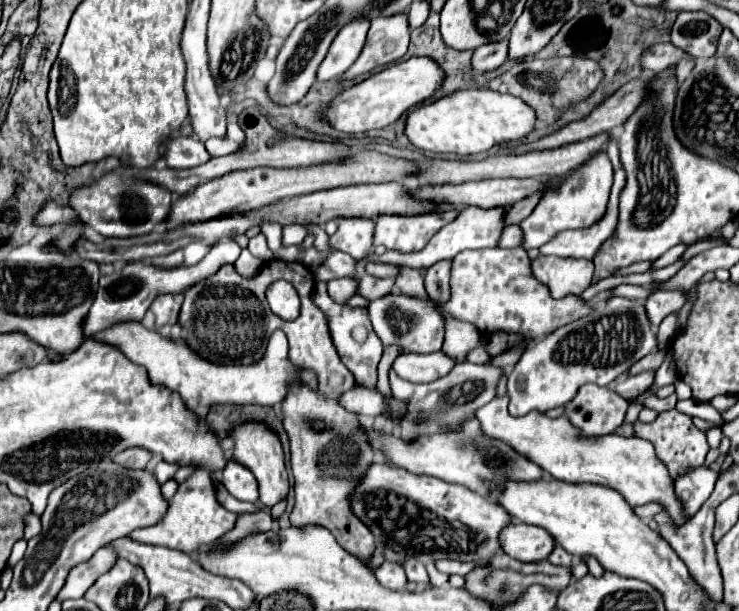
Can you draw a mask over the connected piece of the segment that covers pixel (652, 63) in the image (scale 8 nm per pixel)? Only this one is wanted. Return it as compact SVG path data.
M652 44L640 58L640 66L642 70L650 70L650 72L662 72L668 66L676 66L682 58L694 60L692 56L688 56L686 52L680 52L680 48L672 46L672 44Z

